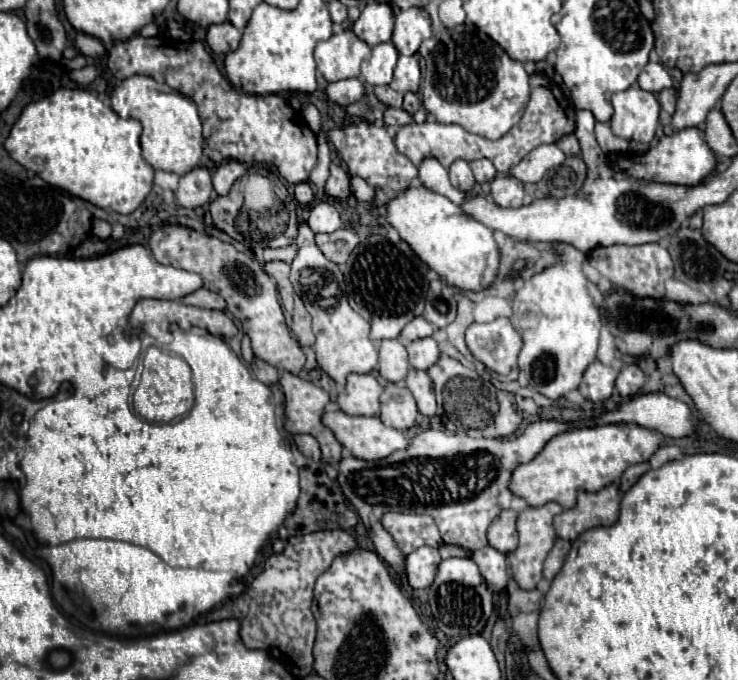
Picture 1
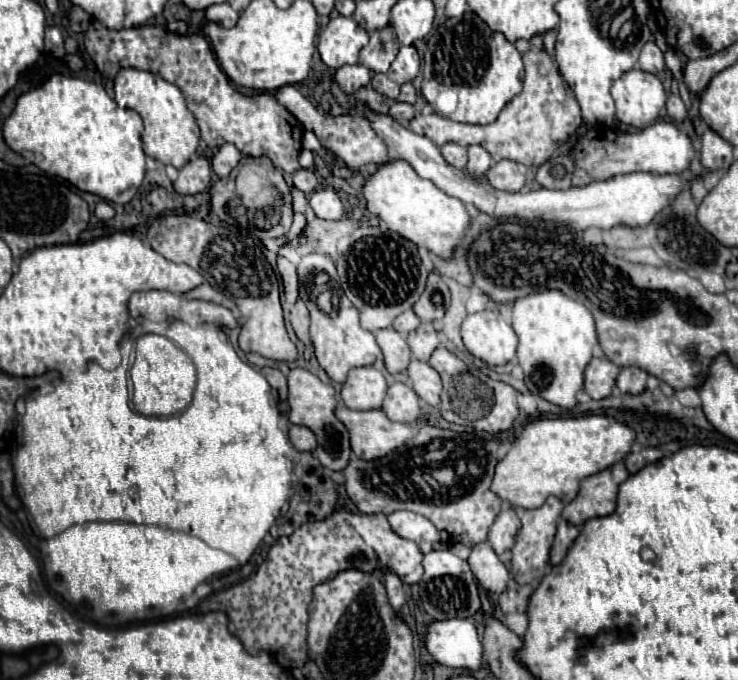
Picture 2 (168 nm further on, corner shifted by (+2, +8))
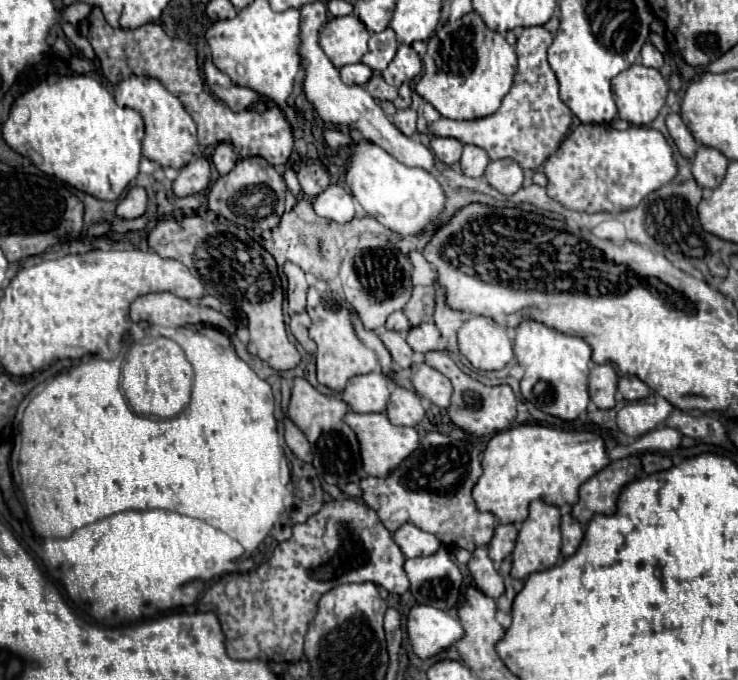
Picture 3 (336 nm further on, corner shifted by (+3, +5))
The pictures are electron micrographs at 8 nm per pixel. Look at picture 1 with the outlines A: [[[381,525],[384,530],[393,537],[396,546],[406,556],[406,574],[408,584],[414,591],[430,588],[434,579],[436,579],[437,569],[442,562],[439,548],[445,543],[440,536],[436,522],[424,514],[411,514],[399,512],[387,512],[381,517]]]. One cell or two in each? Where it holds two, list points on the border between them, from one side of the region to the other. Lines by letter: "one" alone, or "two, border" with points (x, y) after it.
A: two, border (438, 548), (423, 545), (413, 550), (406, 557)

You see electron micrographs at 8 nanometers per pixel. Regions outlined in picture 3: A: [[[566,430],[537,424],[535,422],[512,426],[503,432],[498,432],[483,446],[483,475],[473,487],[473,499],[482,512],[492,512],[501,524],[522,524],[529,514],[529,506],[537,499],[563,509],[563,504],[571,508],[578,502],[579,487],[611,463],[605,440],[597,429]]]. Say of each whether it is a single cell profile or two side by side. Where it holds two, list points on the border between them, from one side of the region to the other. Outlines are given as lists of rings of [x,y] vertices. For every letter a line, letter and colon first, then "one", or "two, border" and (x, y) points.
A: one

